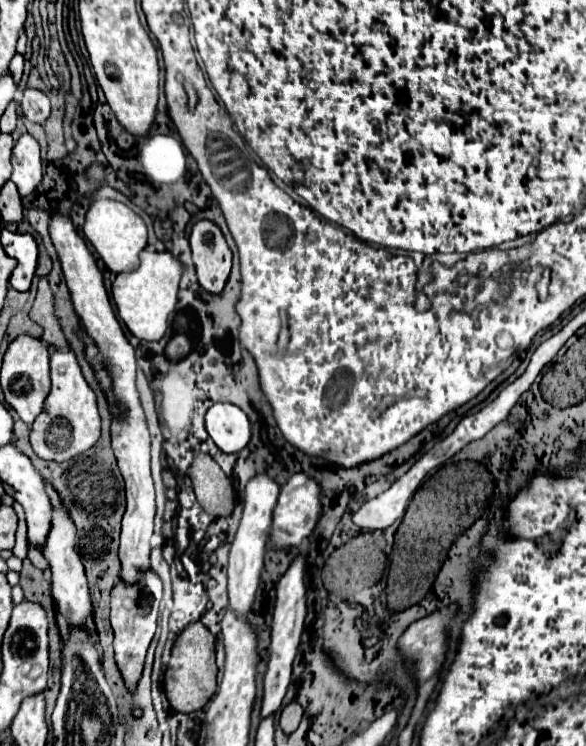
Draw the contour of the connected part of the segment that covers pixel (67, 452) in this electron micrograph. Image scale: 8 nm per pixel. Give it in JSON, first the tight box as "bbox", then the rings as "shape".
{"bbox":[29,351,101,463],"shape":[[[73,351],[53,353],[51,355],[51,391],[45,399],[41,415],[31,425],[31,433],[29,433],[33,451],[41,459],[49,459],[57,463],[69,461],[71,457],[91,449],[99,439],[99,431],[101,431],[101,419],[97,411],[95,393],[83,379],[75,353]]]}

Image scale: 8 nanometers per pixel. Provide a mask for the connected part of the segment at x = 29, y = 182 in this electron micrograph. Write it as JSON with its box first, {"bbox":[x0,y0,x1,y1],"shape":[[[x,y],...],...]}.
{"bbox":[11,135,41,197],"shape":[[[21,135],[13,147],[13,175],[11,181],[17,185],[21,197],[31,195],[41,183],[41,155],[39,143],[29,135]]]}

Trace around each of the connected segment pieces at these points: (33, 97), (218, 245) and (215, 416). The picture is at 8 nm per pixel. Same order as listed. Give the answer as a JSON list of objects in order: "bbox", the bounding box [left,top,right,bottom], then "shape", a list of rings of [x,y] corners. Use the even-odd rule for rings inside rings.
[{"bbox":[21,89,49,125],"shape":[[[25,89],[23,101],[21,101],[21,109],[23,109],[23,115],[29,121],[43,125],[45,119],[49,117],[49,99],[39,89]]]},{"bbox":[191,221,231,295],"shape":[[[199,221],[193,227],[193,231],[191,231],[191,257],[193,257],[193,263],[195,263],[199,285],[207,293],[219,295],[223,291],[223,287],[227,283],[227,277],[229,277],[229,271],[231,271],[231,249],[227,247],[221,229],[215,223],[211,223],[211,221]],[[205,235],[213,235],[213,241],[207,243]]]},{"bbox":[205,403,251,453],"shape":[[[233,403],[211,405],[205,413],[205,429],[223,453],[237,453],[251,439],[247,415]]]}]

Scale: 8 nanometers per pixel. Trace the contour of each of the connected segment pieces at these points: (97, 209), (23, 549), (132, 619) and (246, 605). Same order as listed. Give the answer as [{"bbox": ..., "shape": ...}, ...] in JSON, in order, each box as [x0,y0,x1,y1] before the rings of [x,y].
[{"bbox":[83,199,147,273],"shape":[[[99,199],[91,203],[85,215],[83,231],[89,243],[97,249],[97,253],[113,273],[135,271],[139,267],[139,253],[147,247],[147,227],[143,219],[137,213],[133,213],[127,205],[111,199]]]},{"bbox":[12,501,28,560],"shape":[[[15,501],[13,508],[18,516],[18,528],[16,531],[15,546],[12,549],[13,555],[21,560],[27,557],[28,542],[27,542],[27,525],[25,520],[25,513],[23,507]]]},{"bbox":[111,571,161,693],"shape":[[[145,571],[141,575],[141,581],[135,585],[125,585],[123,581],[119,581],[111,591],[111,625],[115,631],[115,641],[113,641],[115,661],[117,661],[117,667],[123,675],[125,687],[131,693],[141,679],[145,655],[147,655],[149,643],[155,635],[159,601],[161,601],[161,581],[153,571]]]},{"bbox":[229,475,279,617],"shape":[[[265,475],[253,477],[243,491],[243,507],[245,507],[243,519],[229,553],[229,609],[233,609],[237,617],[245,617],[253,605],[255,591],[259,587],[259,575],[263,571],[263,557],[267,551],[269,529],[273,521],[271,517],[277,497],[279,497],[279,485]]]}]

